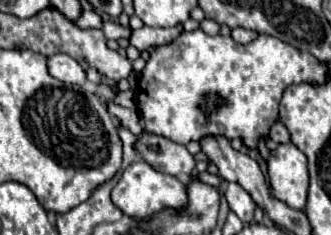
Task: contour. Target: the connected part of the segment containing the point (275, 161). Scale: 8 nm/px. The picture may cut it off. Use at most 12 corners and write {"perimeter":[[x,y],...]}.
{"perimeter":[[279,144],[267,168],[273,196],[303,210],[309,188],[305,154]]}

